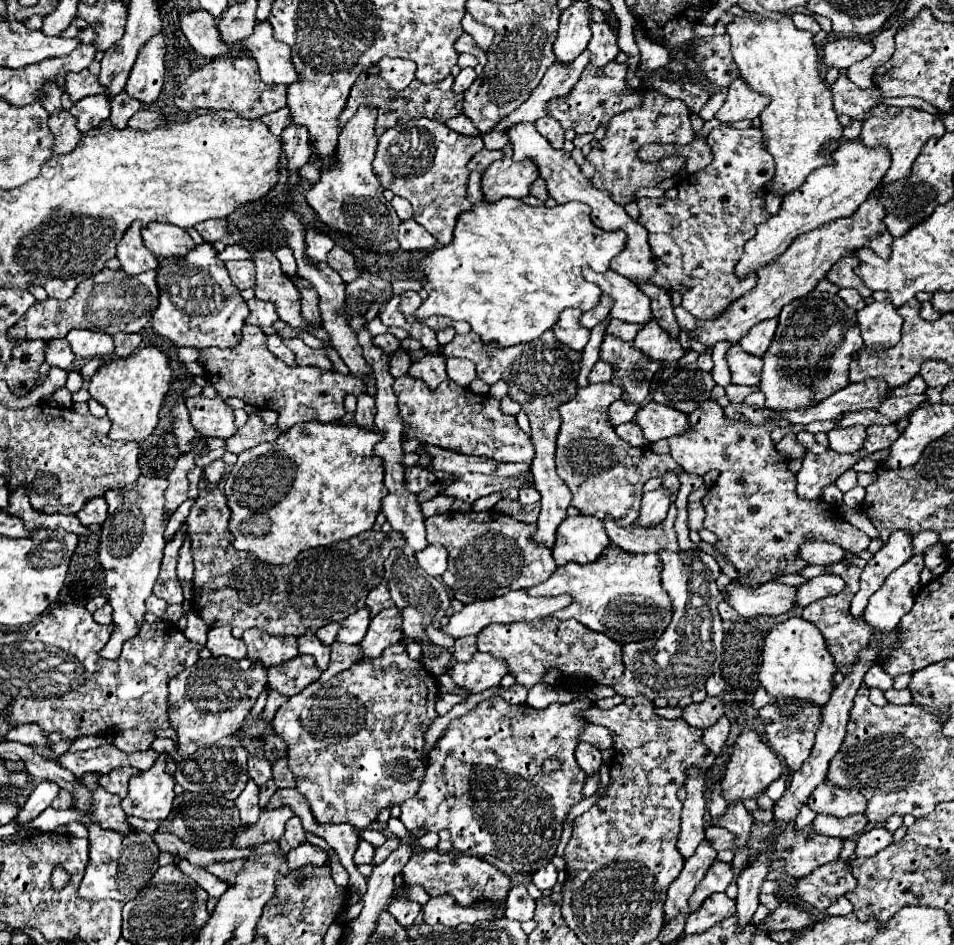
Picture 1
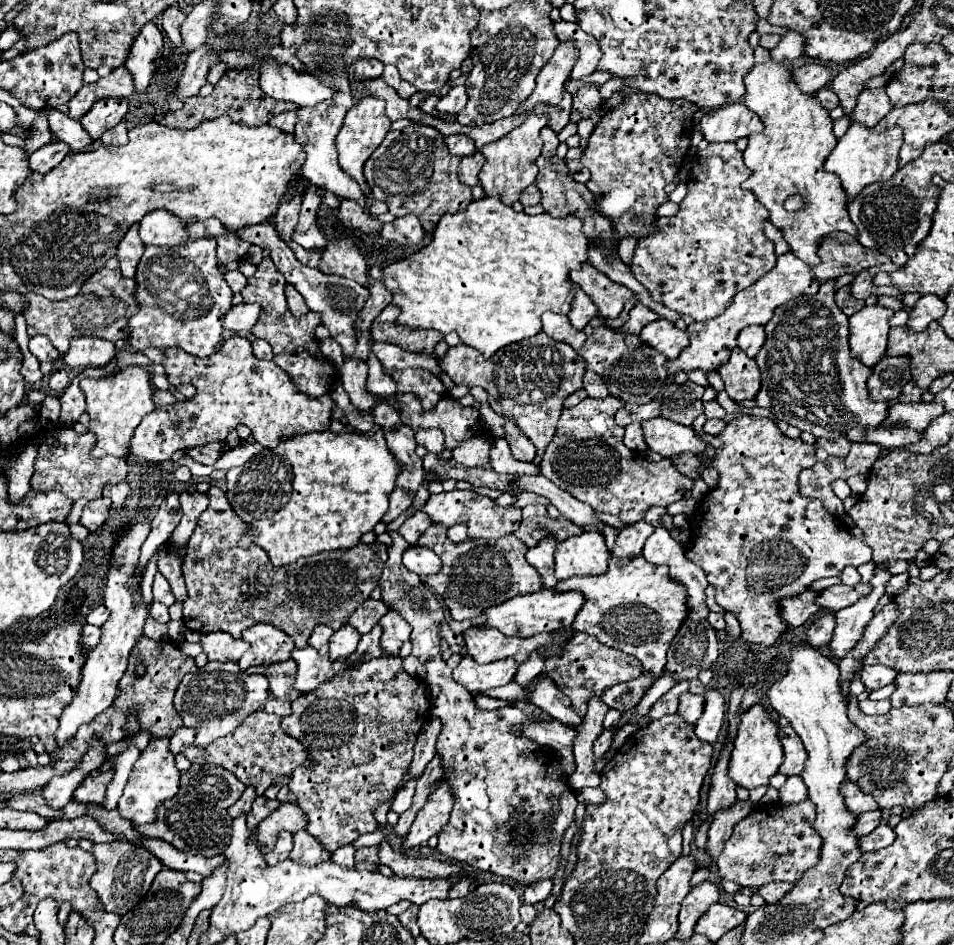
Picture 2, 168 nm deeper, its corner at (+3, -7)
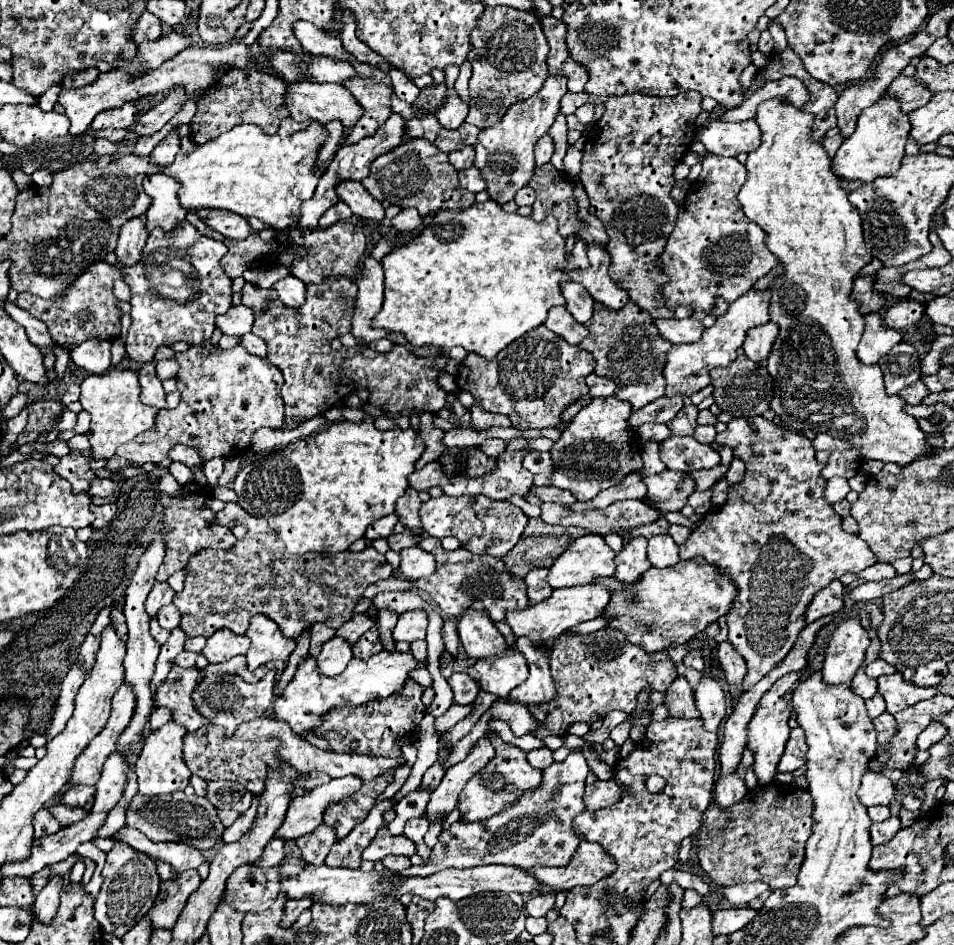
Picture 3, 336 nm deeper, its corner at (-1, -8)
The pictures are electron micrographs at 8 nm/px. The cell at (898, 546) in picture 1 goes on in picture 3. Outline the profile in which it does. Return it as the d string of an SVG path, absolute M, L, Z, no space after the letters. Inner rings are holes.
M859 615L841 619L825 651L821 669L823 681L851 685L853 675L863 665L865 649L869 647L869 643L869 633L863 629Z

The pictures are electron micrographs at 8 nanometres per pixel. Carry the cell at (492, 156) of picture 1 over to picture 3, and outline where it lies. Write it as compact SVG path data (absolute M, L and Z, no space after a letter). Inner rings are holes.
M469 167L465 171L459 171L459 183L461 183L461 187L469 189L471 193L485 191L485 181L483 181L483 177L481 177L477 167Z

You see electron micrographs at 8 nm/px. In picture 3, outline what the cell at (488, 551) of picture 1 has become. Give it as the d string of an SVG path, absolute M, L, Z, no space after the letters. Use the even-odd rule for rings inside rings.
M425 537L419 547L433 553L437 559L437 571L431 577L419 579L417 587L431 595L445 617L461 617L469 607L477 611L485 611L493 621L503 621L505 613L511 609L523 609L529 603L525 595L525 579L513 579L509 571L505 571L503 557L493 555L475 555L463 547L455 551L447 551L441 547L441 539Z

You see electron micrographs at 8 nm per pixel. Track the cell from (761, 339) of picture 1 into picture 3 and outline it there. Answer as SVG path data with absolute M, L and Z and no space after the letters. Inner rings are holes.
M765 323L761 327L753 327L747 331L745 341L743 341L743 351L745 355L749 355L749 359L757 361L757 359L767 359L771 345L777 337L779 327L775 323Z

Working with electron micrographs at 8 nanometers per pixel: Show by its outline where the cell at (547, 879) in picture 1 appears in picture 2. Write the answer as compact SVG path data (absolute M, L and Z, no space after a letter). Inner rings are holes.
M553 880L535 882L533 886L527 886L527 888L525 888L523 902L525 902L525 904L531 904L531 906L535 906L537 902L545 902L547 896L551 894L551 888L553 888Z

